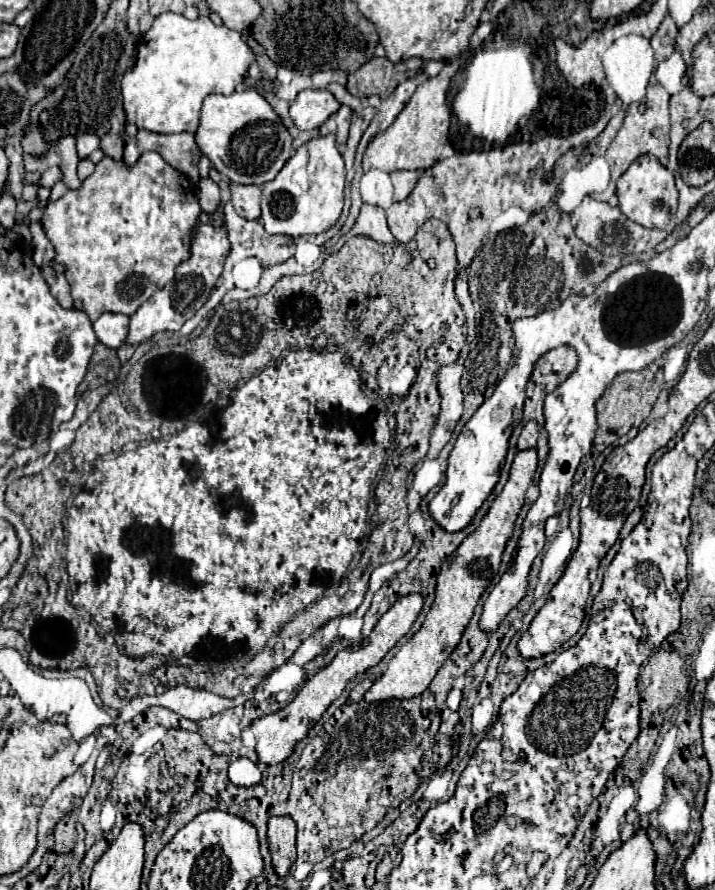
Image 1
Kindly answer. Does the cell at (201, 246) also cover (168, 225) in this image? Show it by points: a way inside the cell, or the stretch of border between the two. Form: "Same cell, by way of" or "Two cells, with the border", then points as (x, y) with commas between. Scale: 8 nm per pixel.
Two cells, with the border (164, 287), (175, 278), (176, 268), (182, 262), (190, 259), (192, 240), (199, 225), (202, 225), (201, 215), (203, 212)

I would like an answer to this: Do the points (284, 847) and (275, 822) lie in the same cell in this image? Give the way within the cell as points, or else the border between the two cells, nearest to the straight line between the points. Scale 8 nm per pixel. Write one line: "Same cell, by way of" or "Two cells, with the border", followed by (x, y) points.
Same cell, by way of (279, 833)

